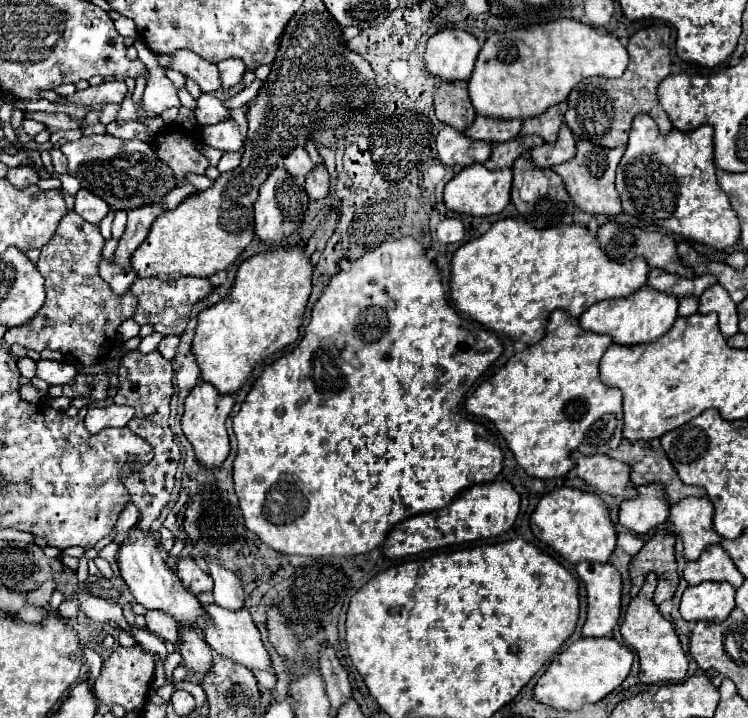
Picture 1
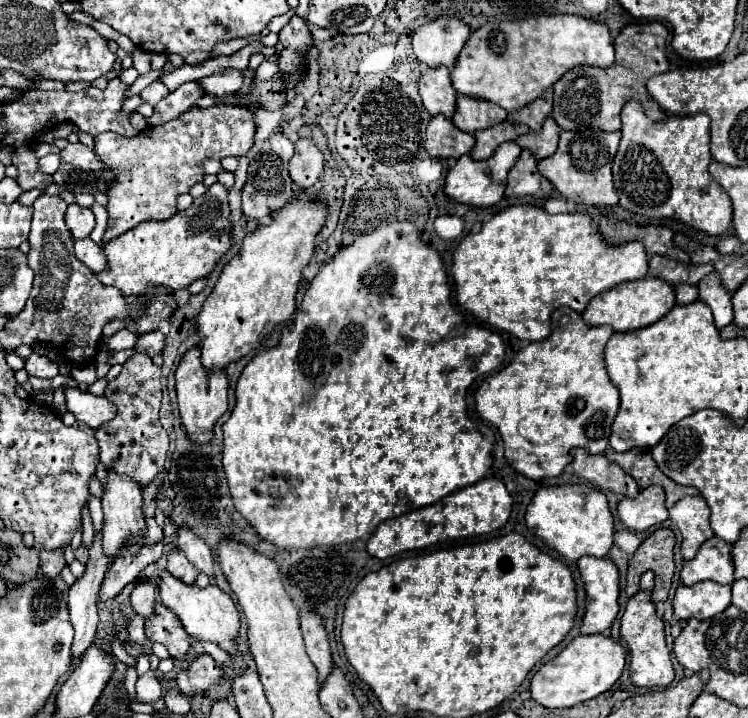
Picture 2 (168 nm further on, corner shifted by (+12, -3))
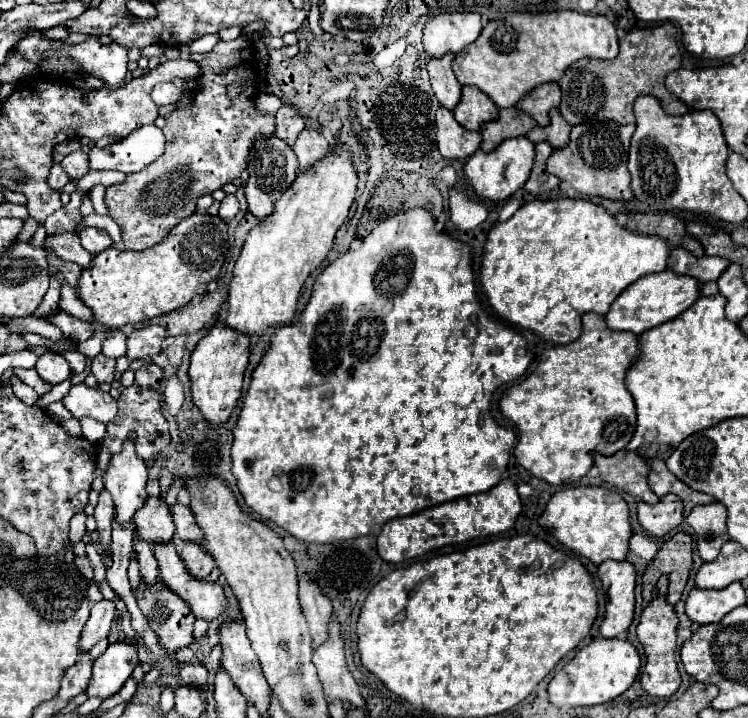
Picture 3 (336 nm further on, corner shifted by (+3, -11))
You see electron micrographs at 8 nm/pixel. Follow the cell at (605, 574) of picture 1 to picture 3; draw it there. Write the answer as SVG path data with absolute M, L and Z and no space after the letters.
M605 560L599 566L597 576L609 598L599 632L603 638L617 638L633 622L637 574L635 574L635 568L627 560L623 562Z

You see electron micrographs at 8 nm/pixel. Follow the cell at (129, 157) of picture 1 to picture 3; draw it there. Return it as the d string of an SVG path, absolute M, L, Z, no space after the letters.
M81 150L71 152L61 160L61 168L69 174L71 180L79 180L79 178L83 178L85 172L89 172L89 158Z

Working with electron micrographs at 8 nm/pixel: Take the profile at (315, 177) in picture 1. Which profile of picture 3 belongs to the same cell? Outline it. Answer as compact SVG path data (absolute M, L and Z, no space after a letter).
M305 128L299 134L299 138L293 146L293 152L299 158L299 168L305 172L305 170L313 168L319 160L323 160L327 156L329 144L327 144L327 140L323 138L321 132L317 132L313 128Z

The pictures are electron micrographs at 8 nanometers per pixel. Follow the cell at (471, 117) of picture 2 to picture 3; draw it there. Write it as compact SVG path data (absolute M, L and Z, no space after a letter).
M465 86L457 108L453 110L457 122L467 130L479 130L481 124L487 124L499 116L497 106L489 96L479 92L479 88Z

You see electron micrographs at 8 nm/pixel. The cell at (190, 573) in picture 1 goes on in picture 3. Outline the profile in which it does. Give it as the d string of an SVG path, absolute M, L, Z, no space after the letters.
M185 544L181 552L181 560L185 562L185 568L189 570L189 574L197 576L197 580L207 578L215 566L215 560L203 550L203 546L199 548L197 544Z

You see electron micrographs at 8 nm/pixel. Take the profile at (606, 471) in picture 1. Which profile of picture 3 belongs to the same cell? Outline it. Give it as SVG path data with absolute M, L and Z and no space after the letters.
M621 450L613 456L593 454L593 460L595 460L595 466L599 468L601 478L609 486L619 488L649 504L659 502L659 498L647 486L647 464L639 454Z

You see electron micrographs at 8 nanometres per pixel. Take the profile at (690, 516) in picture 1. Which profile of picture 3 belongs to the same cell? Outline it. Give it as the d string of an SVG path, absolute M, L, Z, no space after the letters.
M711 502L707 506L697 506L685 516L685 522L695 530L697 550L703 562L717 558L721 546L729 540L727 536L727 510L721 502Z

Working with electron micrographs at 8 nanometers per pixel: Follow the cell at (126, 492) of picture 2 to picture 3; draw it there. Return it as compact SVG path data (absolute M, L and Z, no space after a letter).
M131 440L123 444L121 454L111 456L111 466L103 474L103 482L115 502L113 520L117 524L131 522L133 514L141 510L141 504L147 500L147 466L135 454Z

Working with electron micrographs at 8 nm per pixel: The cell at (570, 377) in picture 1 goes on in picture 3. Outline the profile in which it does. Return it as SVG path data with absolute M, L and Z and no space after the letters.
M585 314L581 336L575 342L547 348L539 356L539 366L525 380L509 386L499 398L501 416L511 420L517 428L517 462L533 476L553 486L577 482L593 466L591 452L611 456L623 450L635 432L635 404L625 388L625 372L637 356L637 336L597 326L605 326L603 316Z

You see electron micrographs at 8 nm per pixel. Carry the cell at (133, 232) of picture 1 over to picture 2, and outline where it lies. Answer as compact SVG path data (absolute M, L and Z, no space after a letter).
M214 104L210 108L190 108L188 112L180 114L178 118L172 118L166 124L160 126L150 126L142 130L134 138L124 138L120 134L104 132L94 136L94 148L98 158L114 172L114 182L108 188L108 230L104 234L104 240L112 240L130 228L138 226L140 222L146 220L168 220L178 212L176 208L176 198L180 194L186 194L196 182L204 180L204 168L202 162L206 158L212 160L222 160L226 156L242 156L246 154L252 144L254 144L254 134L256 134L256 124L254 124L254 112L248 108L240 106L224 106L224 104Z

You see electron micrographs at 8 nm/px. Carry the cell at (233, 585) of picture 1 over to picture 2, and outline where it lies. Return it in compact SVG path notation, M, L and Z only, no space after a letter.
M180 526L178 530L178 548L184 550L184 554L188 556L188 560L192 560L192 564L200 570L210 574L210 578L214 576L214 556L210 546L198 536L194 534L188 526Z

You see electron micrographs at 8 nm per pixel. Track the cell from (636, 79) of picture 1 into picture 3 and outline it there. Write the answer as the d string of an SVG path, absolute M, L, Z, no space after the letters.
M665 22L655 28L635 28L625 34L621 40L619 56L611 62L601 60L579 60L573 64L565 76L559 80L563 100L561 100L561 116L571 124L583 124L590 120L617 122L617 124L634 124L633 102L637 96L655 96L663 110L671 116L687 114L689 108L677 100L673 94L665 90L665 76L673 70L681 68L681 52L677 46L677 30L671 22Z

